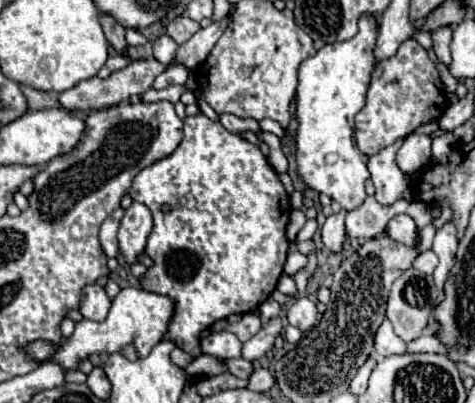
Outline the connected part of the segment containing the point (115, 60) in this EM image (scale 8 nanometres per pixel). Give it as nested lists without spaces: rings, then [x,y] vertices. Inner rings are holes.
[[[111,55],[109,59],[107,59],[107,63],[105,63],[105,73],[99,73],[99,77],[109,77],[113,71],[117,71],[117,69],[123,69],[125,65],[129,65],[133,59],[131,57],[127,57],[127,55]]]

